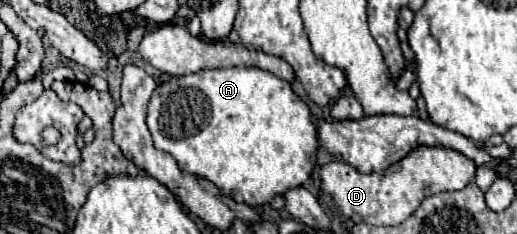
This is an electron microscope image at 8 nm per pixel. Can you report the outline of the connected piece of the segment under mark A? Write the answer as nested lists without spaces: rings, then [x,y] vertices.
[[[220,68],[200,70],[180,78],[172,76],[156,86],[148,102],[146,122],[152,132],[154,146],[172,154],[182,172],[210,180],[224,196],[252,208],[268,204],[274,196],[284,194],[290,188],[302,186],[316,164],[314,154],[318,148],[318,136],[310,118],[310,108],[292,92],[288,82],[260,68]]]

